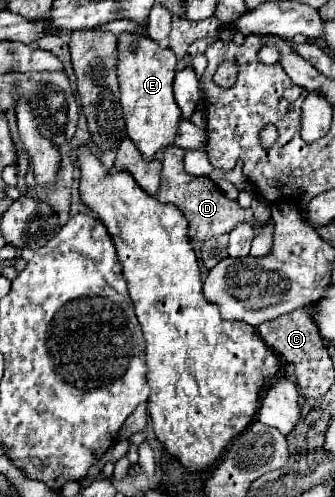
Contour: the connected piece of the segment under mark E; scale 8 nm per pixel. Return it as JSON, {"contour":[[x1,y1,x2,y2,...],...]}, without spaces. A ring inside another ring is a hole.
{"contour":[[121,32,117,38,117,78,121,90,121,108,127,126,127,136,141,150,145,160,151,160,159,150,173,144,177,122,181,118,173,96,173,76,177,58,171,50,161,48,149,36],[135,44,137,48,131,48]]}

